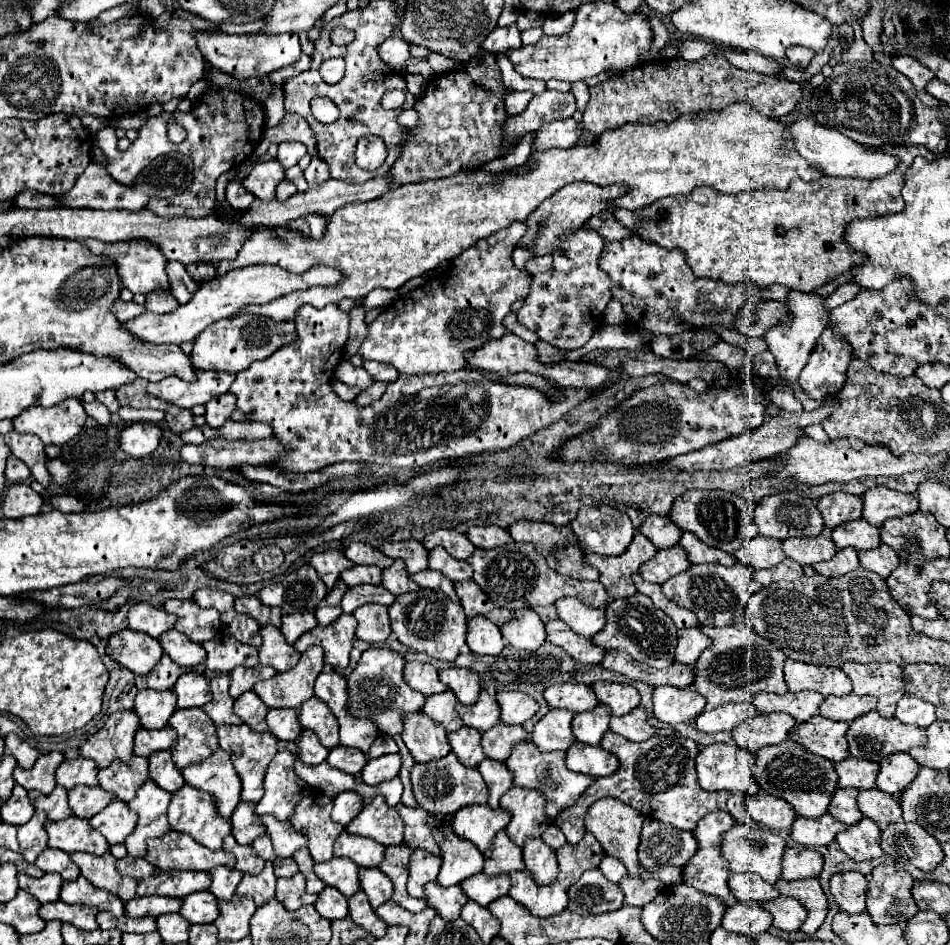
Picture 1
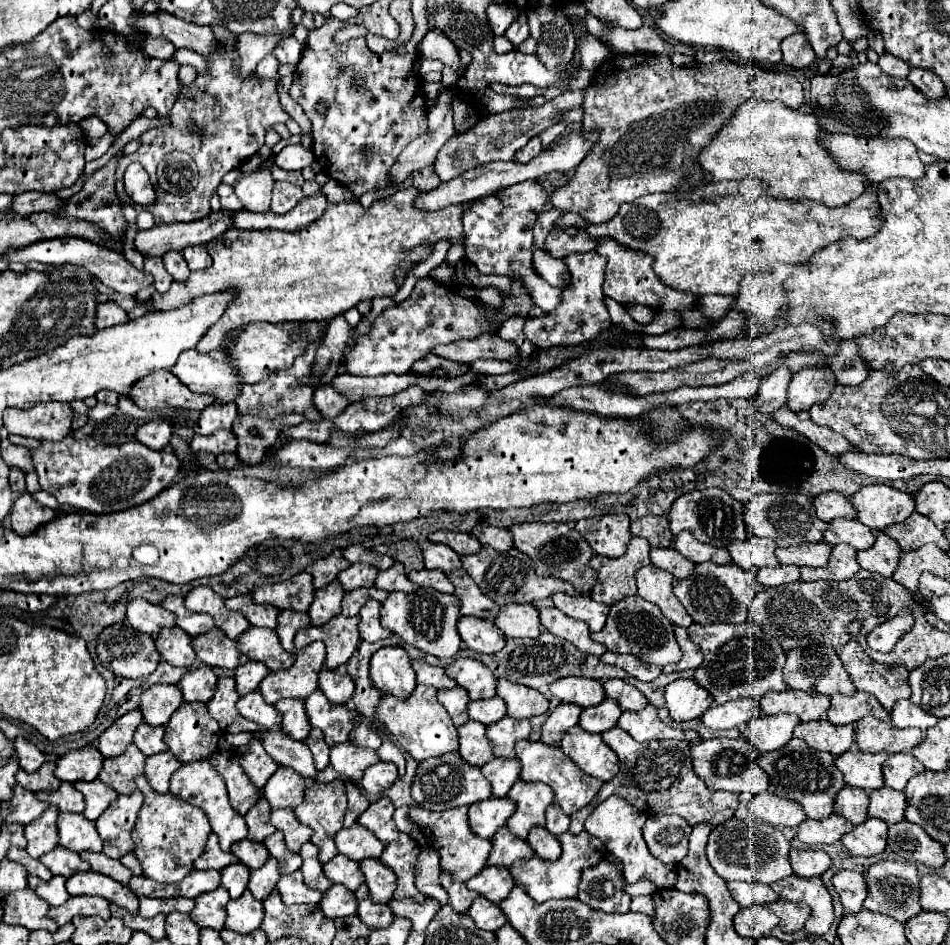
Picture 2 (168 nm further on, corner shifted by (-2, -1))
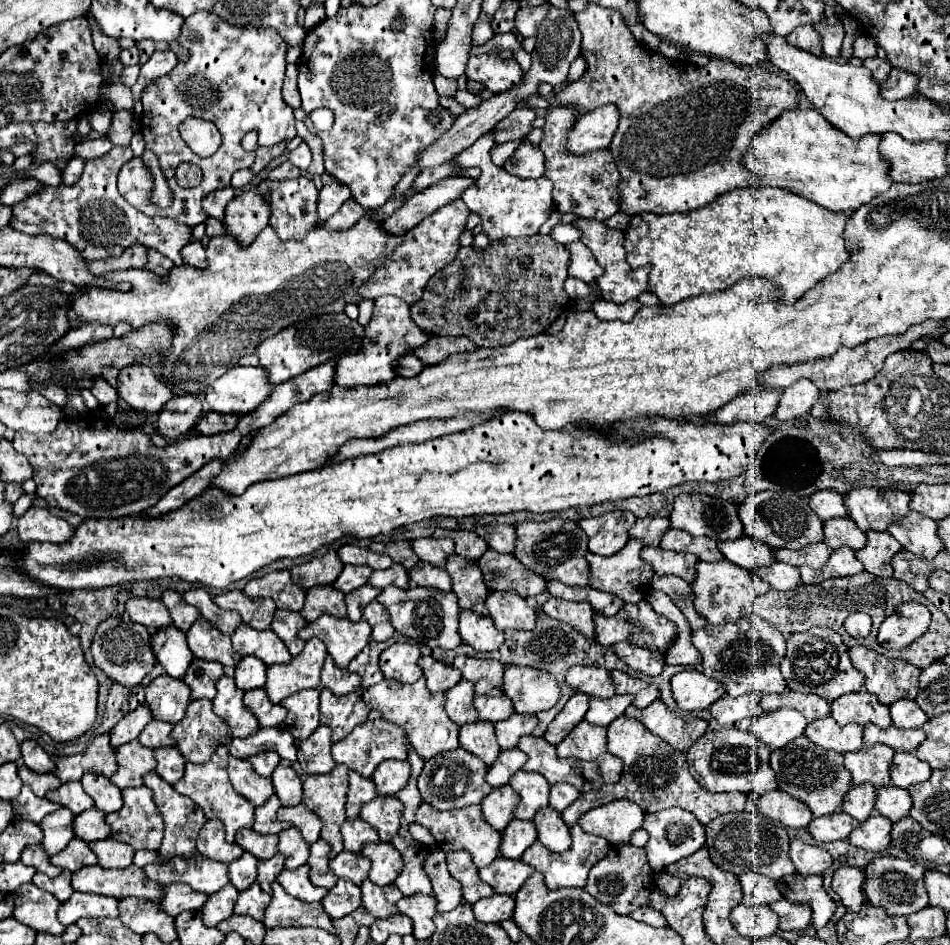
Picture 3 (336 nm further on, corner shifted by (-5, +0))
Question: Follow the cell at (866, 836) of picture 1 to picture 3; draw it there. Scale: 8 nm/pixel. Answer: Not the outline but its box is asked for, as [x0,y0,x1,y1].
[849,814,893,852]

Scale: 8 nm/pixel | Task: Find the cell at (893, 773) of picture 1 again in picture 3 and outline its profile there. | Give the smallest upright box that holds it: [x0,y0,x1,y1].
[891,752,931,788]

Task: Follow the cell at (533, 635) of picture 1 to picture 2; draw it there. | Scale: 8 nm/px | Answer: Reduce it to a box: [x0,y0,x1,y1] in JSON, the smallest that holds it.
[496,603,542,639]

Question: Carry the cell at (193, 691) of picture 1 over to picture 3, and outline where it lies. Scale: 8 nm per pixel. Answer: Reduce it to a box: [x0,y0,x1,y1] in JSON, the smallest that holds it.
[185,658,223,698]

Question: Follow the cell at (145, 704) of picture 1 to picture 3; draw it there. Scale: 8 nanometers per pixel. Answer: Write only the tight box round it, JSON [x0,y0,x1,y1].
[145,674,191,724]

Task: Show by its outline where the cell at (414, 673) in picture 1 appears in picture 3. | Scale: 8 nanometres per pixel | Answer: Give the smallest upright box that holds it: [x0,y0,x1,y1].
[419,656,461,692]

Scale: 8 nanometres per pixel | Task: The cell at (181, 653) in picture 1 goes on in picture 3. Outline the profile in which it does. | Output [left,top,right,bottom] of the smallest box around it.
[151,626,193,678]

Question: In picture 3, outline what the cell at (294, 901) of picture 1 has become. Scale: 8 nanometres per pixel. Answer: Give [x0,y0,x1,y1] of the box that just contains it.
[277,866,327,902]

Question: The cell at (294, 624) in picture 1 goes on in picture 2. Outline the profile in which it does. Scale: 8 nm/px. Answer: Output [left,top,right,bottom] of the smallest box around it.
[276,611,312,651]

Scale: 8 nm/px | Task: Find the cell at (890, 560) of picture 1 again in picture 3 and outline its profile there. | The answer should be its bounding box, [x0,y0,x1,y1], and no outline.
[857,530,901,578]

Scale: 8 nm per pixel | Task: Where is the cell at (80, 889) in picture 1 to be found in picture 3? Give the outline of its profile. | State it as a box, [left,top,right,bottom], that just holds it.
[73,864,163,900]

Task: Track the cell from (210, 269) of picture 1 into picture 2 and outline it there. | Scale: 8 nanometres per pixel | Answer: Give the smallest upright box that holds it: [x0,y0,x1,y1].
[182,245,212,271]

